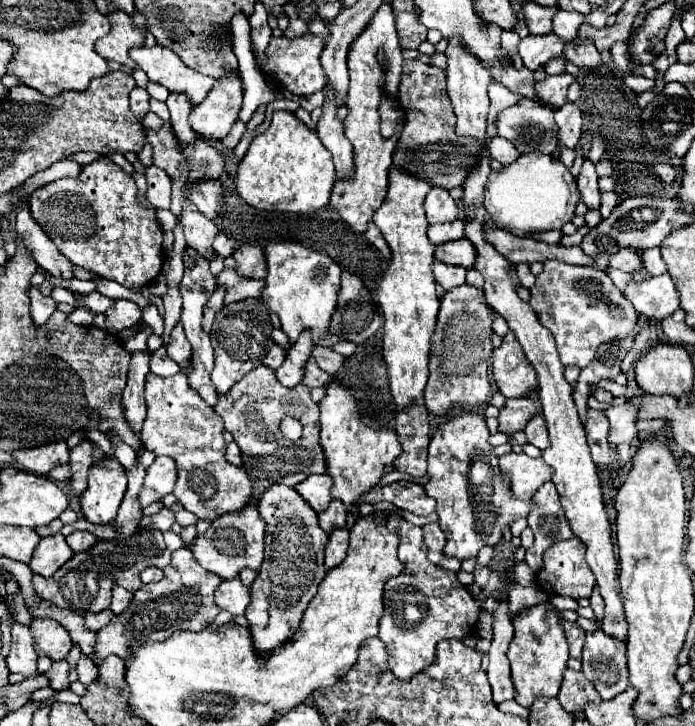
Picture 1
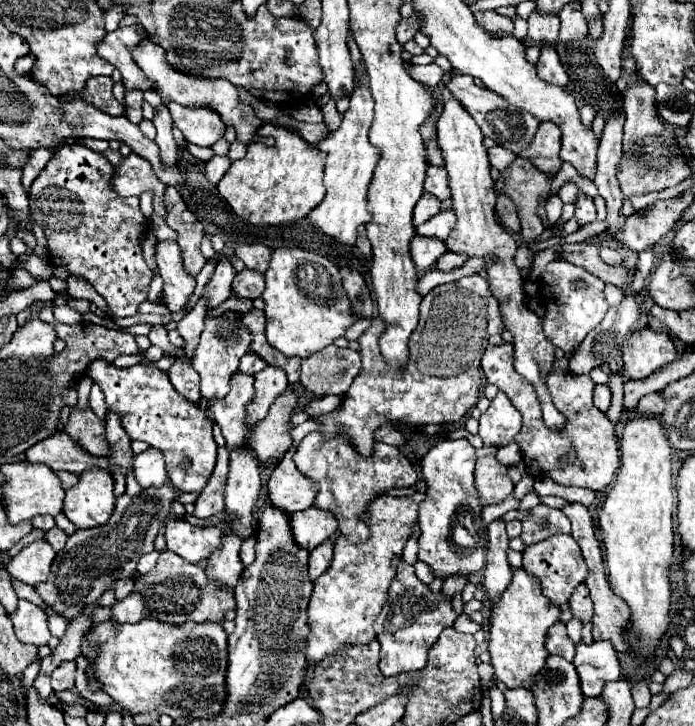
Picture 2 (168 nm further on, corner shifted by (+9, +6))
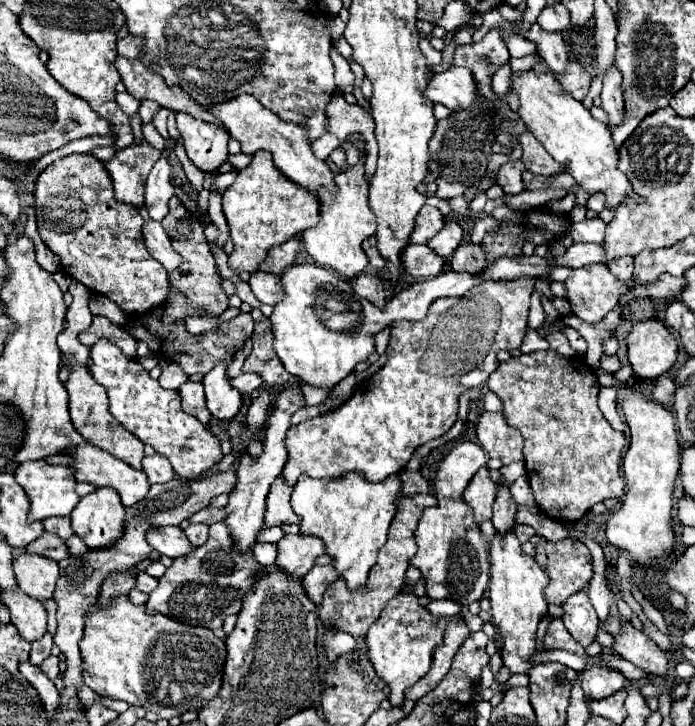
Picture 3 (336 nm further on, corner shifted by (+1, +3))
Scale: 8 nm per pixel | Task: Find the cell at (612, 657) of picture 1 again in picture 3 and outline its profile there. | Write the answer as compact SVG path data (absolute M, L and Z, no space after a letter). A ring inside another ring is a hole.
M589 666L583 674L583 692L585 696L593 698L593 700L601 700L607 698L611 694L615 694L617 690L623 688L625 678L619 672L607 670L603 666Z

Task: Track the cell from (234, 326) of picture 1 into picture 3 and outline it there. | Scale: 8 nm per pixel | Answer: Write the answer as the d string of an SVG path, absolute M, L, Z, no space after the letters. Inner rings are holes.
M217 364L203 380L205 384L205 398L209 412L223 422L229 422L237 416L241 410L241 394L229 384L229 378L225 376L225 366Z

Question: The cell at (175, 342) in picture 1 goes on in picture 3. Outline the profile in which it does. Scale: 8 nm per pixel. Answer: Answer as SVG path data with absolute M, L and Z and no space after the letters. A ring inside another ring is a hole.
M187 382L179 388L179 394L183 398L183 410L191 416L195 416L197 420L201 420L205 426L209 426L211 416L209 410L205 406L205 392L203 392L203 384L201 382Z

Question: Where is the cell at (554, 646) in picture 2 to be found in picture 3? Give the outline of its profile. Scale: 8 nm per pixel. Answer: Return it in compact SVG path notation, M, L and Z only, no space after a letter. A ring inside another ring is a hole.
M553 618L549 622L549 628L547 628L547 634L545 634L545 648L547 650L569 650L573 654L579 654L579 656L585 656L585 648L581 644L577 644L573 640L573 636L569 636L567 628L563 626L563 620L561 618Z

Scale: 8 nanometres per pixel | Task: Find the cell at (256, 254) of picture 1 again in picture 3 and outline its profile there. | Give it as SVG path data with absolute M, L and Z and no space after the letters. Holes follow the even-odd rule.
M291 238L291 240L287 240L285 244L275 246L275 248L267 254L267 258L265 258L265 262L259 266L259 270L281 276L281 272L285 272L285 268L291 268L291 266L297 262L299 250L301 250L299 238Z

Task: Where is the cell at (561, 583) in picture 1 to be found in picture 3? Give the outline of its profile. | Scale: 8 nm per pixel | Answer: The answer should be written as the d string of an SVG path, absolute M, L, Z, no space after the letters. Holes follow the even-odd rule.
M567 538L567 540L561 540L561 542L541 542L541 544L537 544L535 560L549 576L549 586L545 588L545 600L549 604L559 604L561 606L571 594L583 590L593 576L591 554L581 540Z

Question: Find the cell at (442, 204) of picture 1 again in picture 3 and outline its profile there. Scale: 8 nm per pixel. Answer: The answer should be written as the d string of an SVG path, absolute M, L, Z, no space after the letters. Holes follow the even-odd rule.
M423 206L417 222L415 222L415 230L409 236L409 244L427 244L445 224L445 216L433 208L433 206Z

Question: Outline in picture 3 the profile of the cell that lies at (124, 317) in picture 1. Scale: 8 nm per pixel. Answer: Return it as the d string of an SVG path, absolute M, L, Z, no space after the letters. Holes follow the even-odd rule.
M71 154L49 164L35 182L35 216L39 236L45 246L61 258L63 270L83 282L91 292L103 294L127 314L141 314L159 306L169 292L169 274L165 268L145 250L139 216L133 204L121 204L113 196L111 178L101 160L91 154Z

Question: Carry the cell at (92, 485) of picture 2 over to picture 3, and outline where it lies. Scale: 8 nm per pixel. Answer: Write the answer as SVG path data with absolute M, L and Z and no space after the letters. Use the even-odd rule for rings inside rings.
M97 488L75 506L71 524L89 550L109 548L125 530L125 508L113 488Z

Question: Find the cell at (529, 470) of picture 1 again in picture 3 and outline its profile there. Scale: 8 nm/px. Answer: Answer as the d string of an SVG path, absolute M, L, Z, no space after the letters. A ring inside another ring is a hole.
M479 468L463 492L463 500L473 508L473 518L477 524L481 524L483 520L491 520L493 516L491 506L495 502L495 496L497 496L497 484L489 478L487 468Z

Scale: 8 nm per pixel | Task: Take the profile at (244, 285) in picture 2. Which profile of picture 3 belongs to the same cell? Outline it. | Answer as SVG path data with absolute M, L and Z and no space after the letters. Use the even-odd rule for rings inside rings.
M253 272L249 286L255 294L255 298L261 304L277 304L277 300L281 300L281 296L285 296L281 292L281 278L277 278L275 274L267 274L267 272Z

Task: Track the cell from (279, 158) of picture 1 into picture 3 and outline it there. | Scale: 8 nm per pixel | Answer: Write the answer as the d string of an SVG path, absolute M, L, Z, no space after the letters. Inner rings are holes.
M261 150L253 154L253 162L239 170L235 184L223 194L223 214L235 242L235 252L229 256L229 266L237 274L259 270L259 264L265 260L271 248L317 224L317 212L317 196L301 190L301 186L293 184L279 170L275 170L269 152Z

